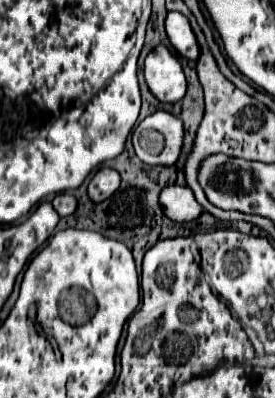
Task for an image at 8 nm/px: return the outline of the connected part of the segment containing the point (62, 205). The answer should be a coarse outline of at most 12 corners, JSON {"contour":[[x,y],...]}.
{"contour":[[57,194],[53,206],[59,216],[75,212],[77,200],[71,194]]}

